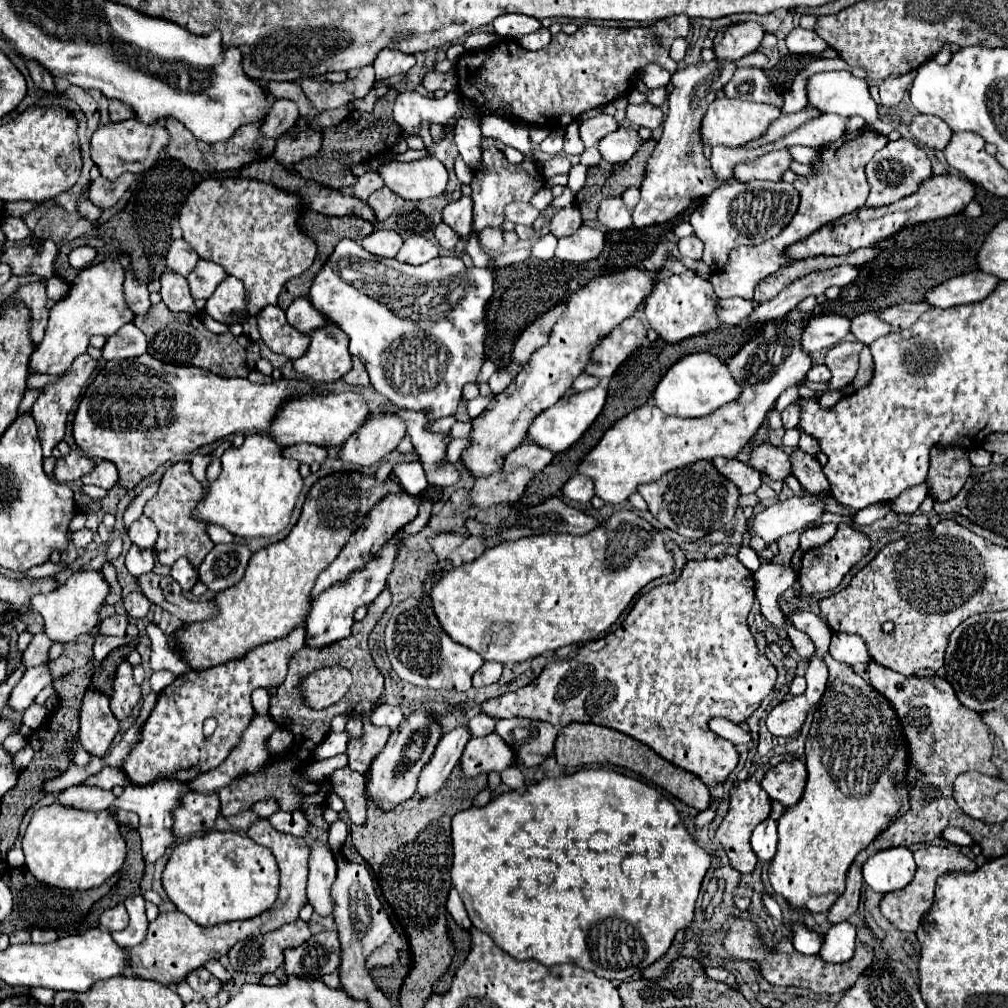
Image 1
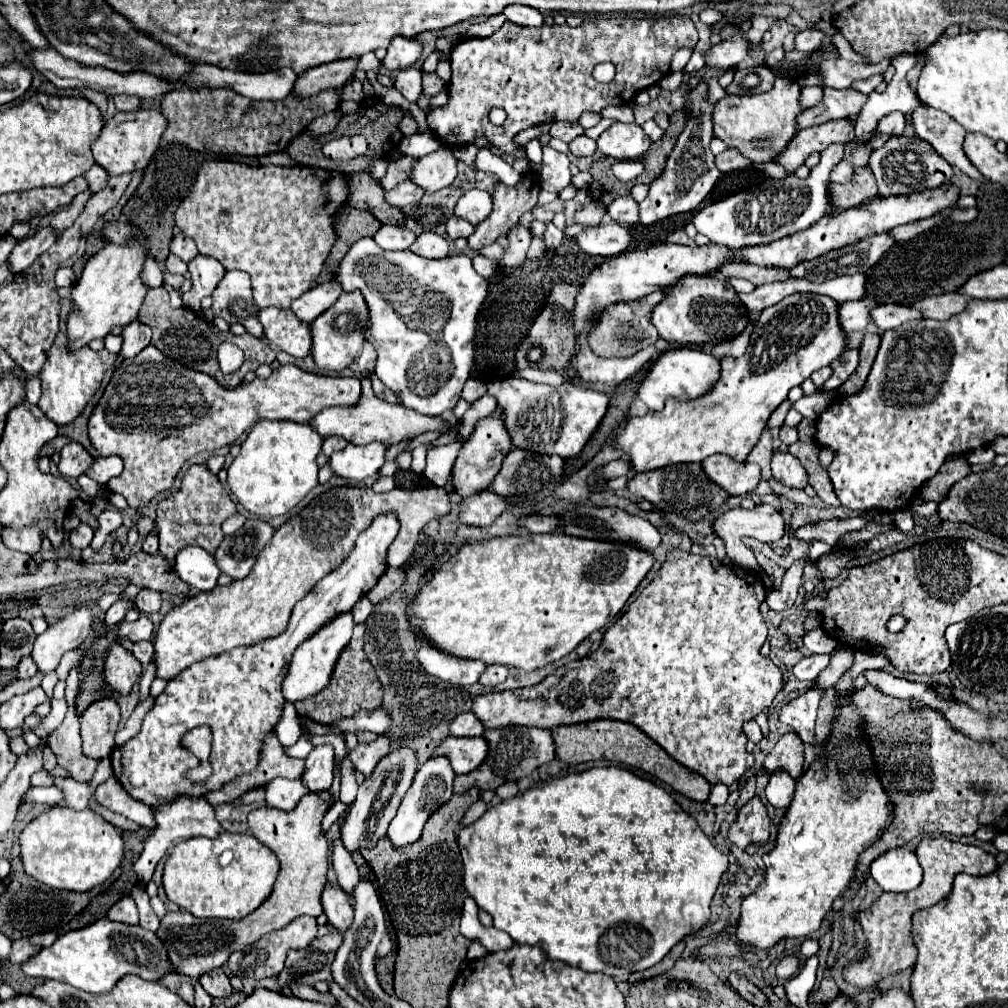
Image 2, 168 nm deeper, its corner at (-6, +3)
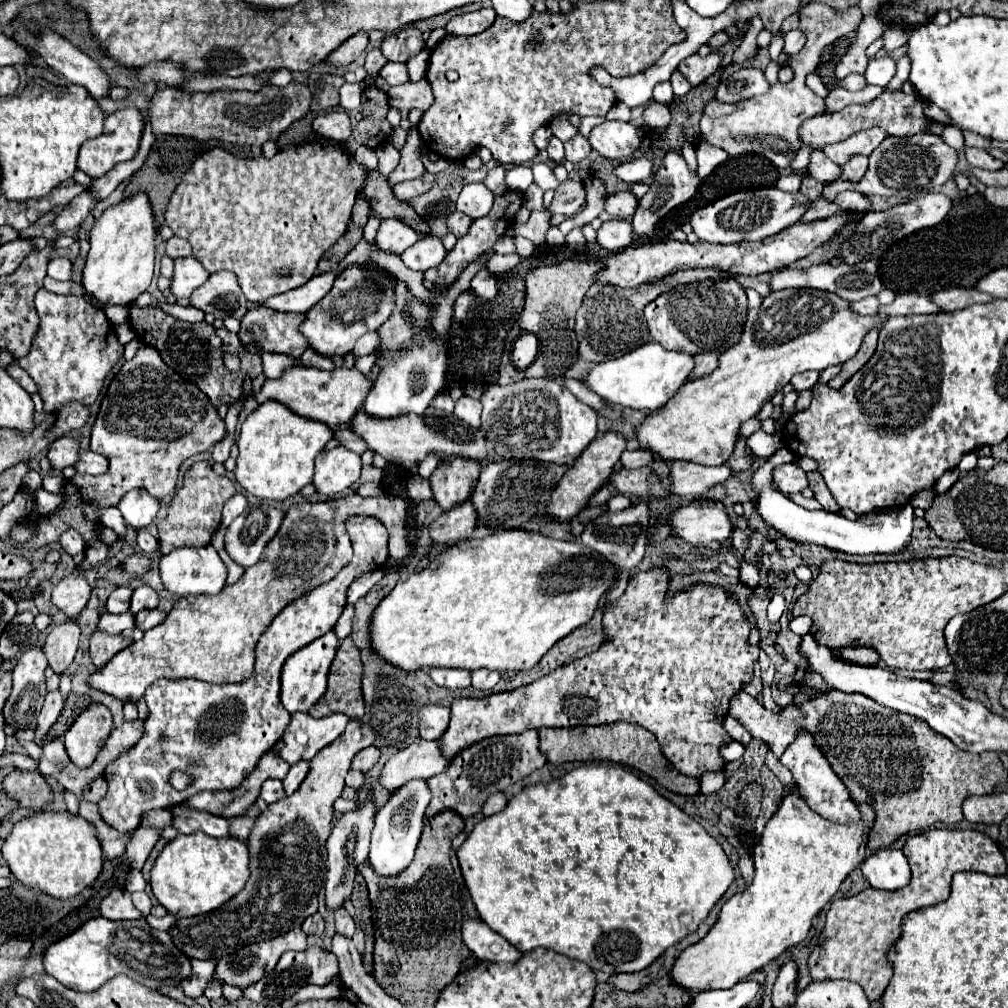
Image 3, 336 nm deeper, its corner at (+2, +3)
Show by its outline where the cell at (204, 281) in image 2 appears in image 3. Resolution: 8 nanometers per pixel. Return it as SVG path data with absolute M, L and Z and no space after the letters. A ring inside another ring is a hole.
M195 256L177 258L175 260L175 276L171 282L171 290L175 298L189 298L195 288L203 286L209 278L209 272Z

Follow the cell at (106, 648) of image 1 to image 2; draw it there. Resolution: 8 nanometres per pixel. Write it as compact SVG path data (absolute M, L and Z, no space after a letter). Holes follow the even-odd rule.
M141 616L135 622L125 622L121 624L121 628L117 630L117 638L129 638L131 642L139 642L139 640L151 640L153 636L153 622L149 616Z

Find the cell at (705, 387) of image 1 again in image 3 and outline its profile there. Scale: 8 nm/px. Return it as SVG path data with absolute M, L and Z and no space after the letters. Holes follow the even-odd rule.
M647 342L621 358L597 364L589 372L585 384L589 386L589 390L599 394L607 402L655 412L675 394L675 388L679 388L679 384L687 380L693 368L695 368L695 358L691 354L665 350L657 342Z

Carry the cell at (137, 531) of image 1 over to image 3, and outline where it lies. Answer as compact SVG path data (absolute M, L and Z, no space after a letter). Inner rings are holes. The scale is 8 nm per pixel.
M129 492L117 506L129 526L135 530L147 528L159 512L159 502L147 492Z

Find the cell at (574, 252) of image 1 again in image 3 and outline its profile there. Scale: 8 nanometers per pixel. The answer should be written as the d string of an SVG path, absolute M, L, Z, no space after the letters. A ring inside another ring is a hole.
M607 220L597 230L597 244L607 252L619 252L631 244L633 226L629 220Z

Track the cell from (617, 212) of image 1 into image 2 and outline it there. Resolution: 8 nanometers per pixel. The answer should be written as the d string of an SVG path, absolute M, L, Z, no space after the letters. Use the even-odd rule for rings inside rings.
M621 196L607 208L607 214L623 226L631 226L639 222L639 204L633 200L633 196Z

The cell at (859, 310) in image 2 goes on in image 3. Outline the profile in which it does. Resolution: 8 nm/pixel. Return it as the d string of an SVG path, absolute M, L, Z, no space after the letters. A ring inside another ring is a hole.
M869 296L869 298L863 298L863 300L851 304L851 310L861 316L875 316L877 308L879 308L879 300L875 296Z

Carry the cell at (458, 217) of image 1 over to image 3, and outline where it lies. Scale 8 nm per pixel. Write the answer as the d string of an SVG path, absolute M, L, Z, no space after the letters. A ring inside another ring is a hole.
M467 184L457 200L457 210L467 214L469 218L481 218L491 210L493 192L485 184Z

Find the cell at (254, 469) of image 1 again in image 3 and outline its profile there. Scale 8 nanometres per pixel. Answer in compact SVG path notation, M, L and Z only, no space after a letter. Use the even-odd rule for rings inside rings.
M279 402L261 404L253 414L247 416L241 426L241 434L237 440L239 456L233 476L247 494L283 502L295 496L303 486L313 482L315 456L331 438L333 432L327 424L295 416Z

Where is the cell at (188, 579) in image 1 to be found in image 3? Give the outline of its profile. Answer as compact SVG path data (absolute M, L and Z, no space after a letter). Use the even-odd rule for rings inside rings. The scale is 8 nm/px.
M177 548L175 552L161 556L159 572L165 588L177 596L217 594L225 586L227 568L215 548Z

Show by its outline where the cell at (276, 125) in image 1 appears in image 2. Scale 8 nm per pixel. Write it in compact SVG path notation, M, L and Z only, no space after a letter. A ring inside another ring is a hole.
M335 60L335 64L309 68L307 72L297 76L293 90L297 96L305 98L325 88L339 88L353 76L355 70L357 70L357 60Z

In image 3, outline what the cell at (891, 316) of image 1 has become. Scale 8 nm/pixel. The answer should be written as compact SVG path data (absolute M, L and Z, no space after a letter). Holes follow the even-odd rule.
M949 288L943 292L937 292L931 296L931 300L941 308L941 312L955 312L955 310L963 310L967 306L979 304L979 302L989 302L991 296L975 290L975 288Z

